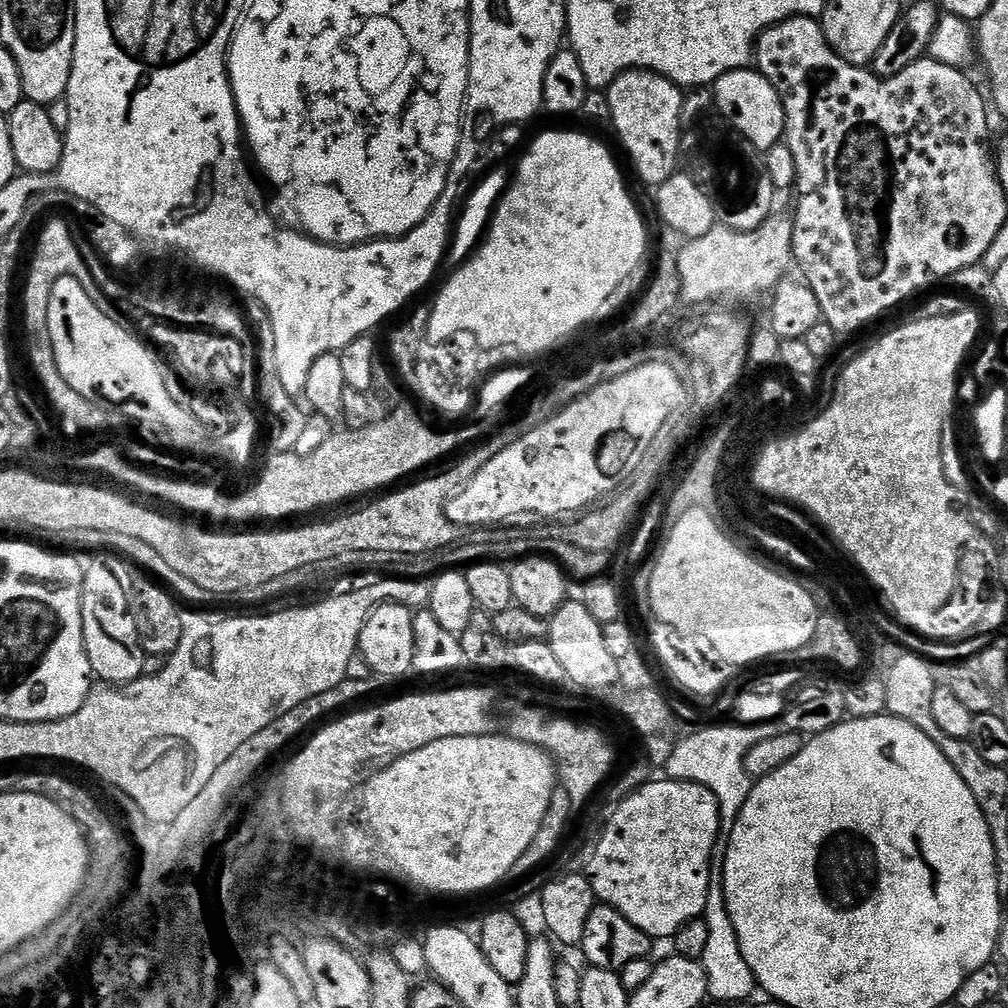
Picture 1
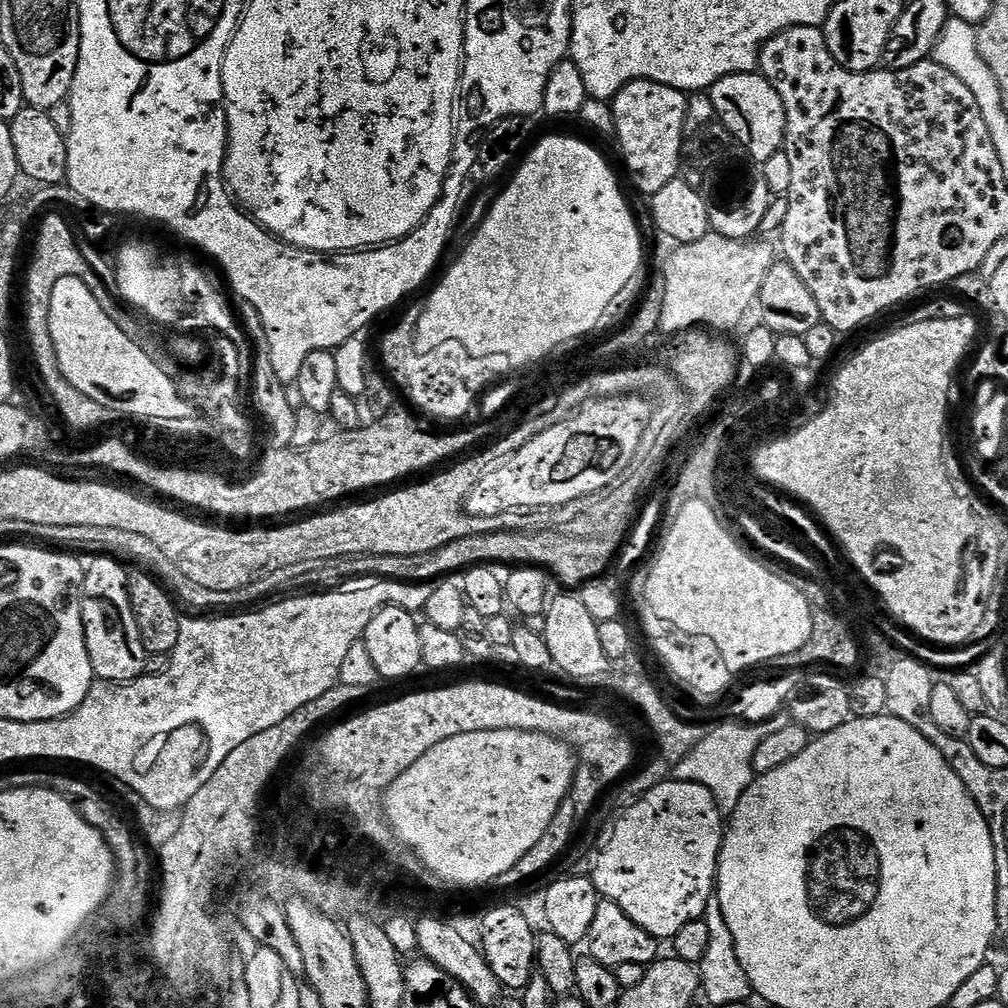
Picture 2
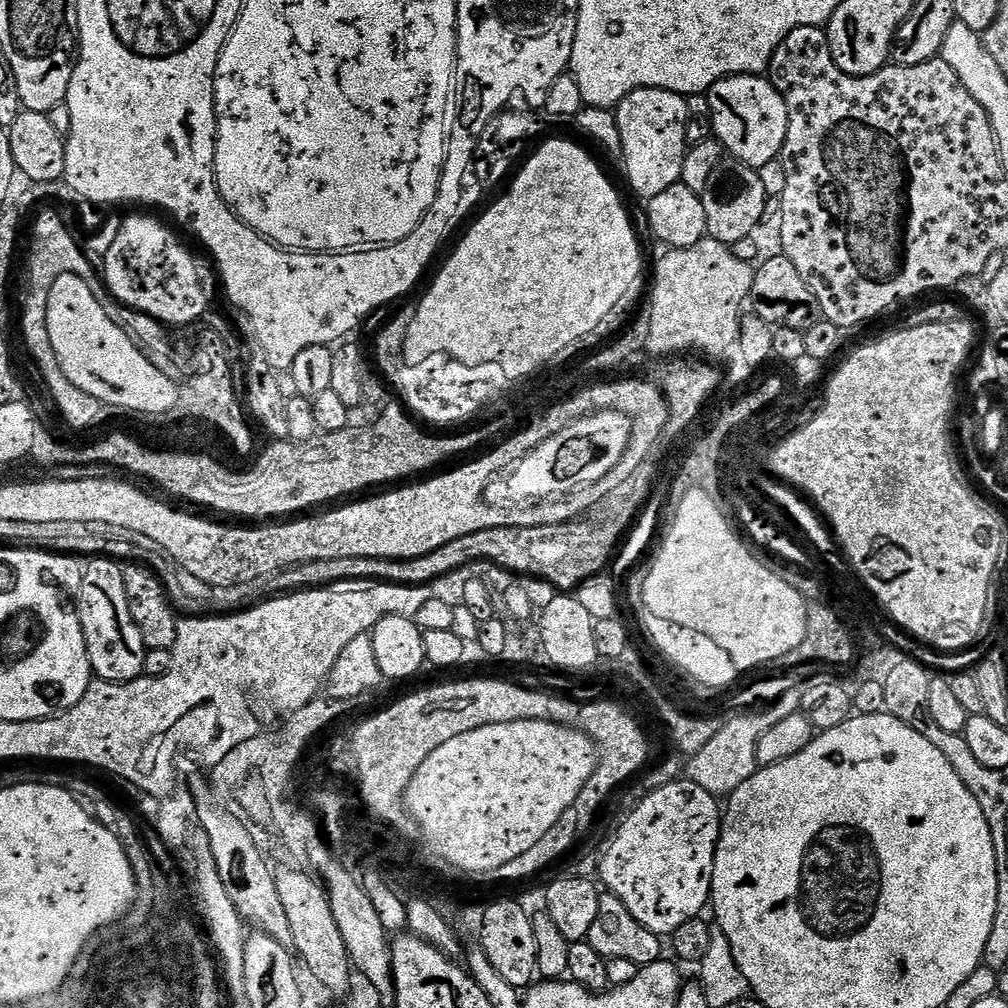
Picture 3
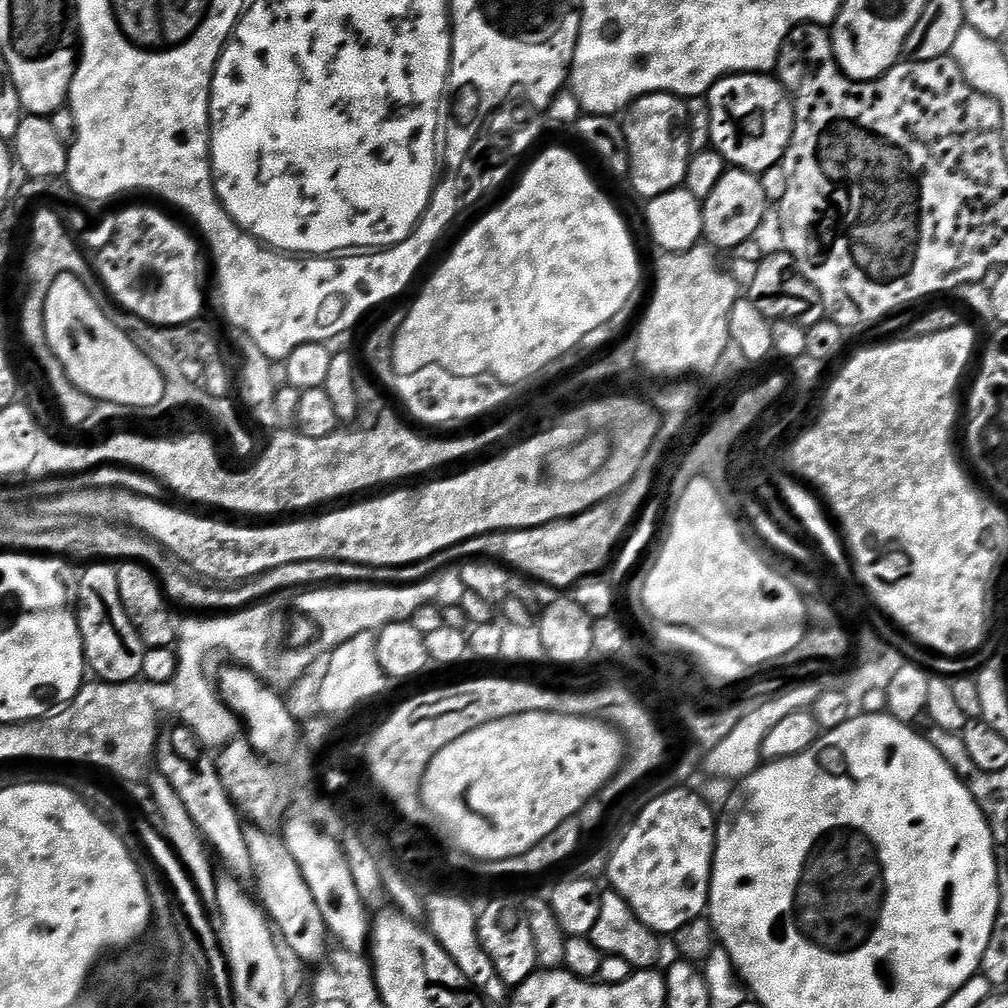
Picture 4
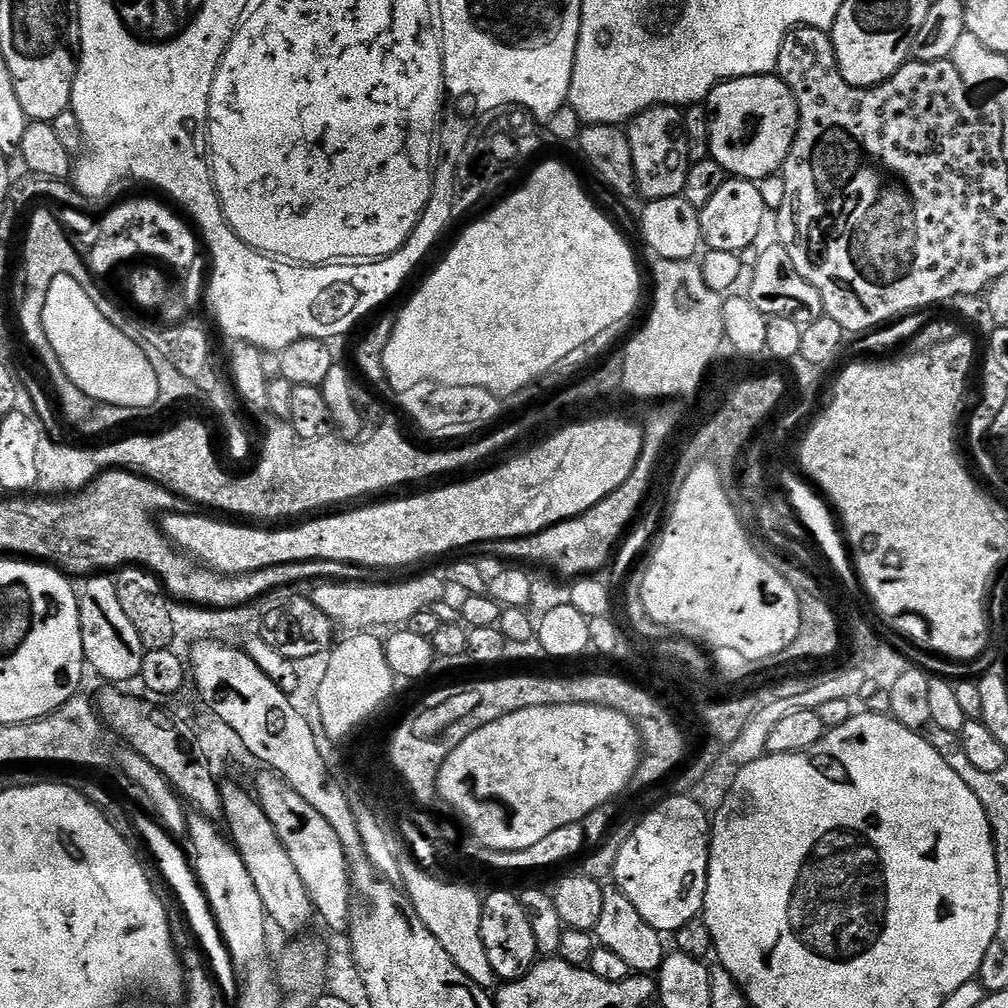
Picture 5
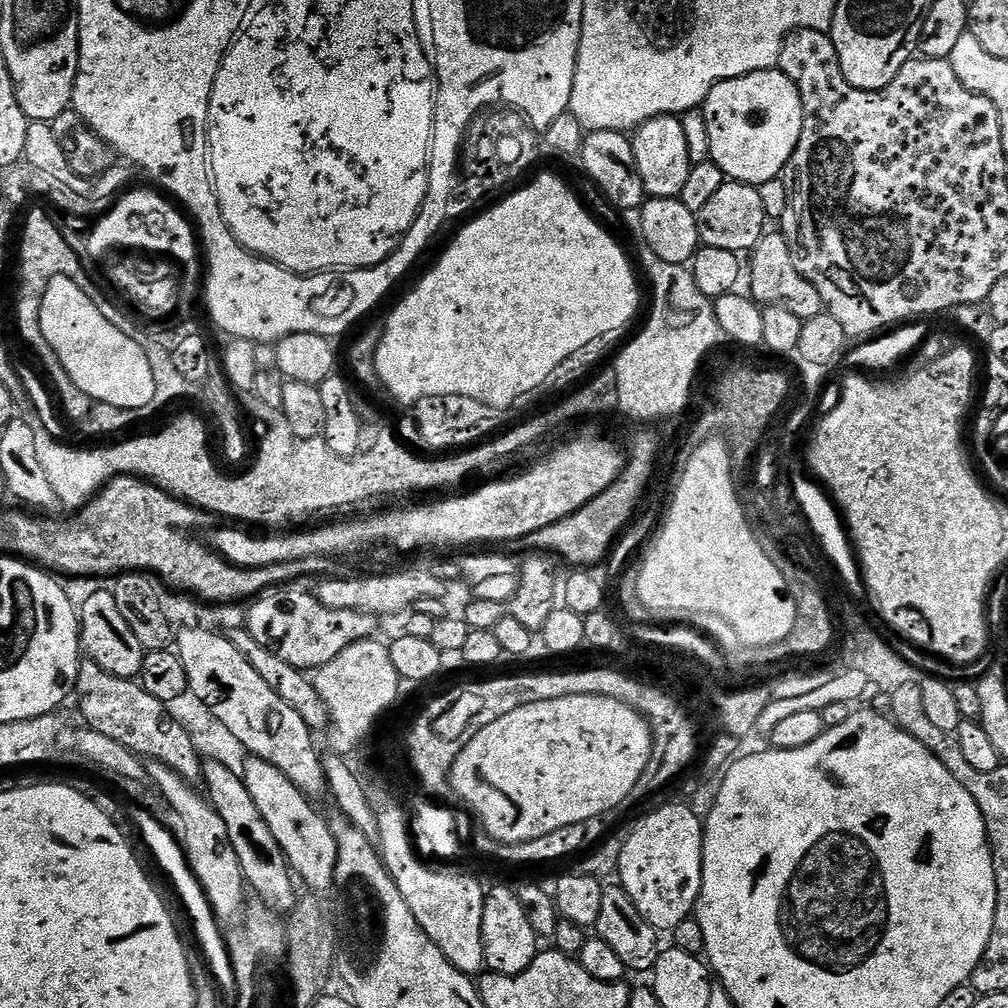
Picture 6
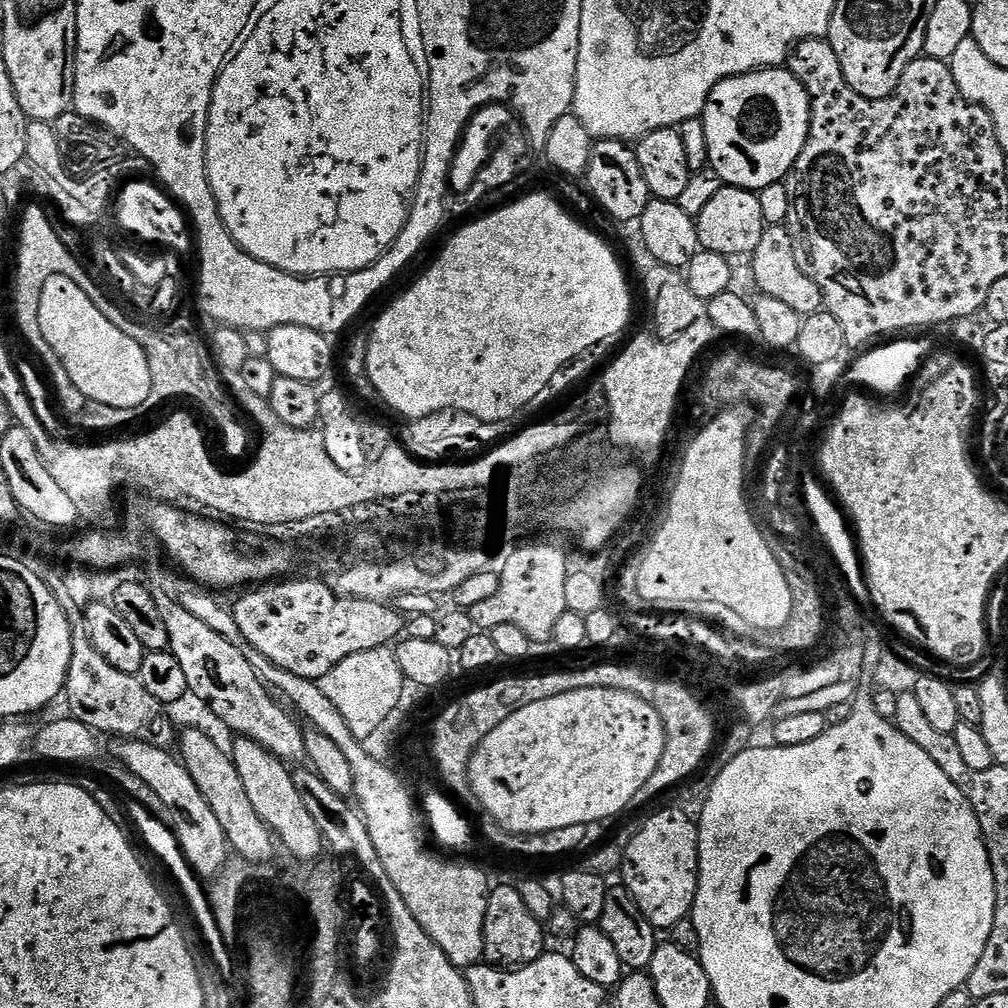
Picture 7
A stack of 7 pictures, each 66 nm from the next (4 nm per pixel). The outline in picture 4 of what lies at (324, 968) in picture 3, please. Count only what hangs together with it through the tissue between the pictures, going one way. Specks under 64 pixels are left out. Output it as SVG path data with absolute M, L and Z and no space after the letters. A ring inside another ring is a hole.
M255 826L245 827L244 834L250 858L253 859L254 882L260 886L258 898L269 921L275 931L290 942L291 949L301 962L319 965L330 952L328 927L322 918L322 910L318 910L318 902L314 902L314 894L310 894L310 886L306 886L306 878L302 878L298 862L294 862L279 835Z

